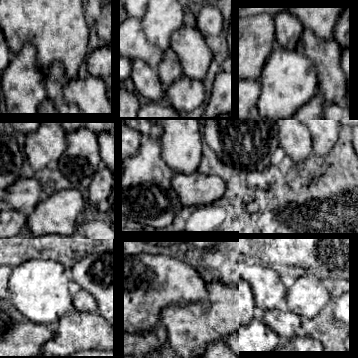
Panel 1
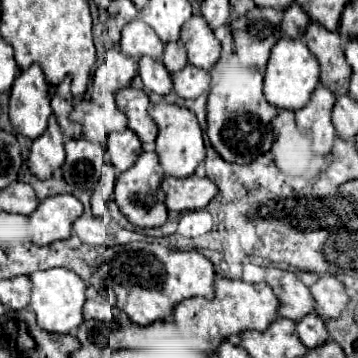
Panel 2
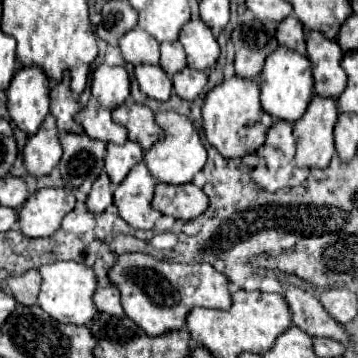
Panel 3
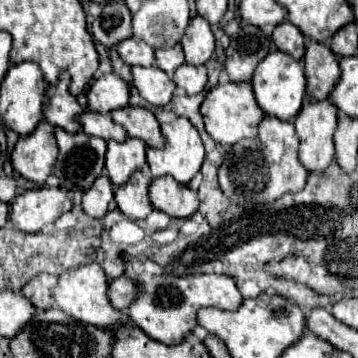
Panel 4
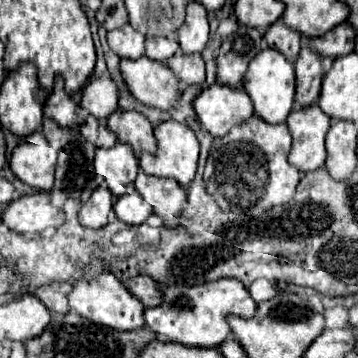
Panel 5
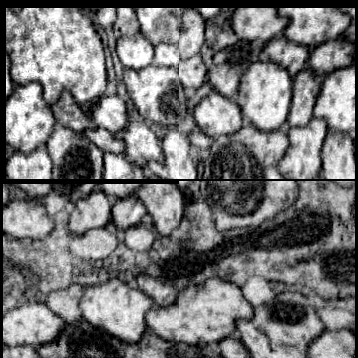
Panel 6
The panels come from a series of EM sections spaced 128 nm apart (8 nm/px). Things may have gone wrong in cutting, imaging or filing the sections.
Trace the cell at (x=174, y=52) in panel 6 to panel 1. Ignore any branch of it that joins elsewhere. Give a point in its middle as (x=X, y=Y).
(x=170, y=69)

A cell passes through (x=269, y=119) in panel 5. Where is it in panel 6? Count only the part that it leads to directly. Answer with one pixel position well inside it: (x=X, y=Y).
(x=265, y=89)

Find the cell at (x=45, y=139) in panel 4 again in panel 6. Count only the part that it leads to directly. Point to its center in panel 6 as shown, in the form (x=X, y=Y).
(x=33, y=173)

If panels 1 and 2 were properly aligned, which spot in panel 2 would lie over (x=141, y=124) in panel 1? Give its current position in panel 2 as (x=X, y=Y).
(x=139, y=125)

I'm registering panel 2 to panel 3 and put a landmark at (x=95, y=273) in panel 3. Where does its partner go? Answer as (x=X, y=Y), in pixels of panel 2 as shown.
(x=95, y=280)

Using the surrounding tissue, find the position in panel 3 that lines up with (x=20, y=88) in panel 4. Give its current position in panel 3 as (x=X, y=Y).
(x=25, y=90)

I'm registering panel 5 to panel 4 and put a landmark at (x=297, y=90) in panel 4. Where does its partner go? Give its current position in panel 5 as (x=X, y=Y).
(x=293, y=89)

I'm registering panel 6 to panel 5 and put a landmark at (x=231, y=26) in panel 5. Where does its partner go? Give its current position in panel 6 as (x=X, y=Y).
(x=231, y=37)

